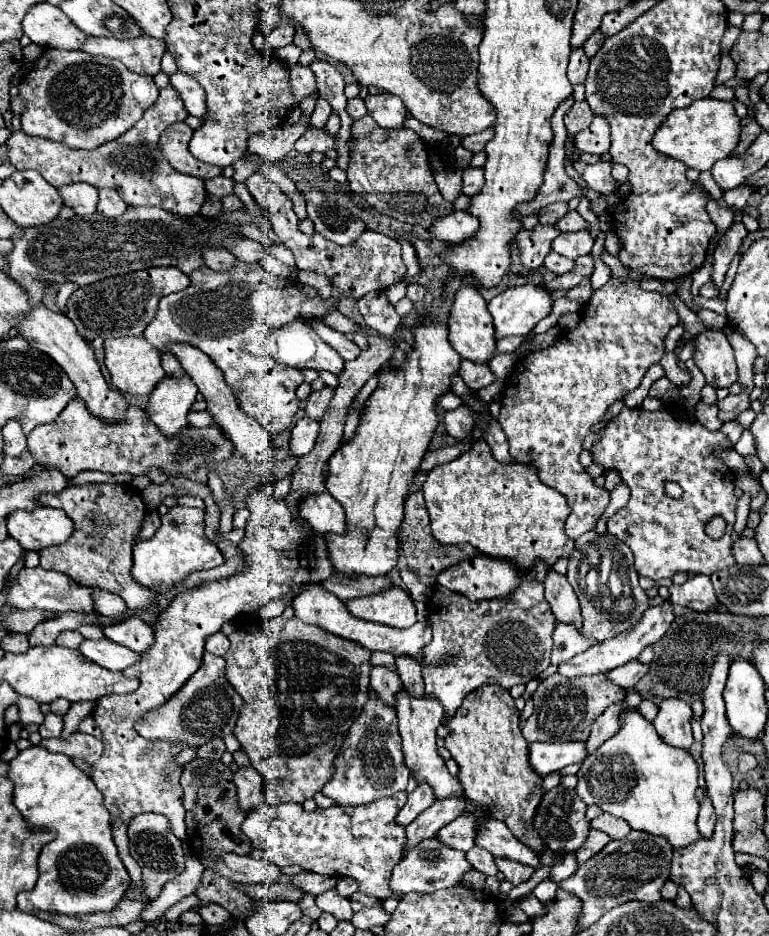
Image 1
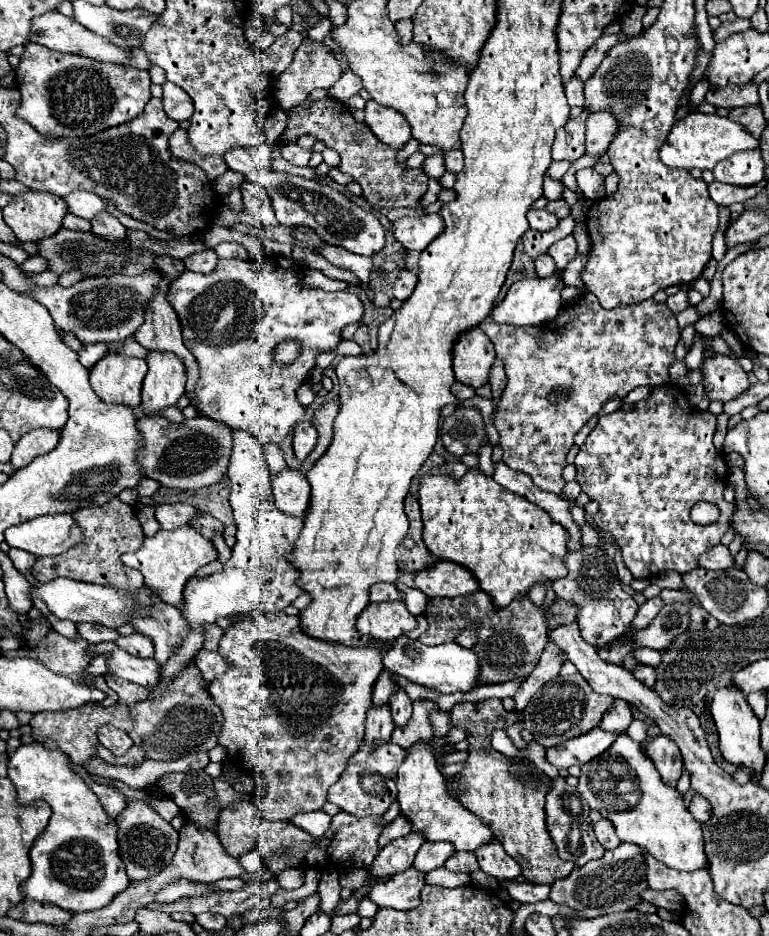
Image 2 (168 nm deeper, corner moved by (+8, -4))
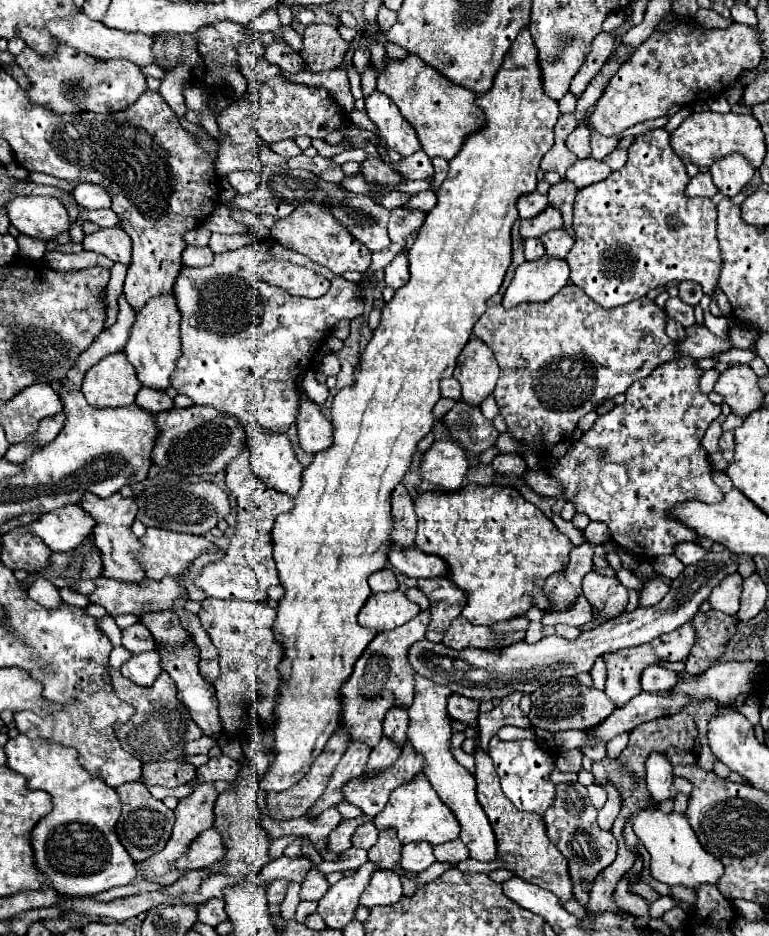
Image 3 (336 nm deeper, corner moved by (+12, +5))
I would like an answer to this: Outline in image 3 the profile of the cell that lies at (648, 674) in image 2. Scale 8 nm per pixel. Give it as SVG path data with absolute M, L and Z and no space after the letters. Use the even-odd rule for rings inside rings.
M656 664L648 666L648 668L642 672L642 690L644 690L644 692L670 690L672 686L676 686L676 682L678 682L676 672L664 670L664 668L656 666Z

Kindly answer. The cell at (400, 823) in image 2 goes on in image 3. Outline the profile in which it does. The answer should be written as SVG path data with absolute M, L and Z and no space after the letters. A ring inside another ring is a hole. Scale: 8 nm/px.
M394 828L380 832L378 842L368 850L368 860L378 864L378 870L392 870L400 862L400 840Z

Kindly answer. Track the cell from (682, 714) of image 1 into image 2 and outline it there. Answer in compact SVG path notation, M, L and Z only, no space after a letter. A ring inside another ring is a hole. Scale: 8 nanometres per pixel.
M658 735L656 741L652 741L652 745L648 745L646 749L648 759L652 759L656 771L660 773L662 781L670 787L676 787L680 775L682 775L682 755L680 749L676 745L672 745L672 741L668 737Z

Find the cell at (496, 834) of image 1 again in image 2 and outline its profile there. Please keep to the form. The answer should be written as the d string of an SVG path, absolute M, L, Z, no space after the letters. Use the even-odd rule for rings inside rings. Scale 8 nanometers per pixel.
M418 743L412 745L412 749L408 749L406 753L408 757L398 769L396 785L400 815L404 815L412 823L412 831L422 833L426 841L448 841L456 851L476 851L480 845L488 843L494 837L488 825L484 825L474 813L458 805L458 801L446 793L446 781L436 765L430 745Z

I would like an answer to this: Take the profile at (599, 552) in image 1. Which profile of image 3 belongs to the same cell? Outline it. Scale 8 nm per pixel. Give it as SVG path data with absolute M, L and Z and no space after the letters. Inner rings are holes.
M596 570L588 572L582 580L582 588L584 588L584 596L590 602L592 610L594 610L594 618L616 618L622 612L626 612L626 604L628 604L628 590L626 586L622 586L616 578L606 578L602 574L598 574Z

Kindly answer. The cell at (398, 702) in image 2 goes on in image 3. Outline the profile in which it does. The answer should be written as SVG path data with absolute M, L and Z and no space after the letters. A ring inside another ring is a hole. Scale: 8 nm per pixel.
M402 706L390 708L384 718L384 734L396 742L404 742L408 732L408 712Z

